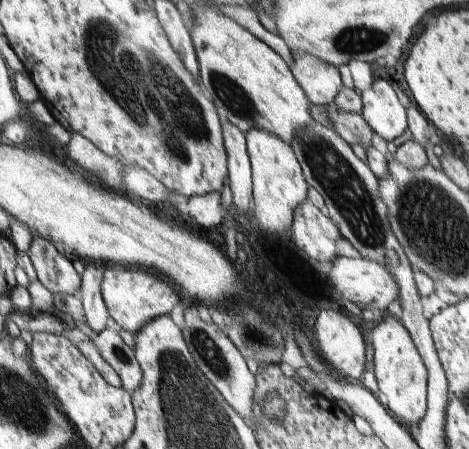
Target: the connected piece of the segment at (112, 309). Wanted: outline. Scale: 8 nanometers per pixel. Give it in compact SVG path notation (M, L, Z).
M120 265L114 268L104 268L101 296L109 316L133 336L139 333L149 321L162 317L162 314L168 315L168 312L180 303L176 292L172 290L172 286L168 286L156 274L144 272L144 269Z

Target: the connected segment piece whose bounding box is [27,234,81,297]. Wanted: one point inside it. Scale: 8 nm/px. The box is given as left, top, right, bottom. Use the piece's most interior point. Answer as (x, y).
(55, 271)

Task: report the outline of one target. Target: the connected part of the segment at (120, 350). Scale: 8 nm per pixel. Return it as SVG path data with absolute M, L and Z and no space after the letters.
M104 328L90 341L99 351L102 359L111 368L114 368L114 371L122 380L122 387L128 393L131 394L141 386L143 373L135 358L135 350L124 343L116 330Z

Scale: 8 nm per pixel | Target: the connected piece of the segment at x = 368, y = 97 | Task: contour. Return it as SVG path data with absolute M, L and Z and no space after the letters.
M374 80L373 84L362 92L363 112L361 116L384 140L394 141L408 128L406 110L398 100L398 94L386 80Z

